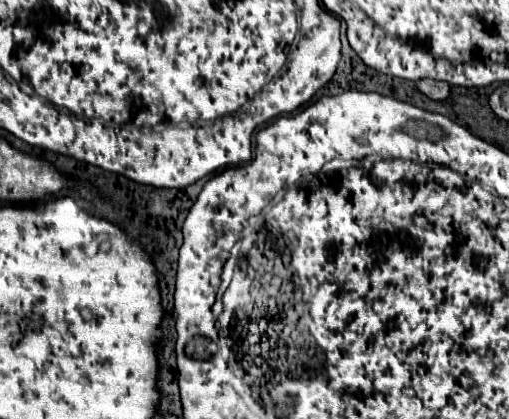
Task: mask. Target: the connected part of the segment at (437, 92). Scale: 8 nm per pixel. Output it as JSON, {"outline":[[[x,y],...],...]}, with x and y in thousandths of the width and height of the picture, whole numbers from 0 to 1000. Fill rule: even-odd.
{"outline":[[[831,186],[819,196],[819,215],[827,224],[835,224],[847,239],[874,239],[882,229],[882,200],[878,196],[862,196],[862,191],[843,191]]]}

